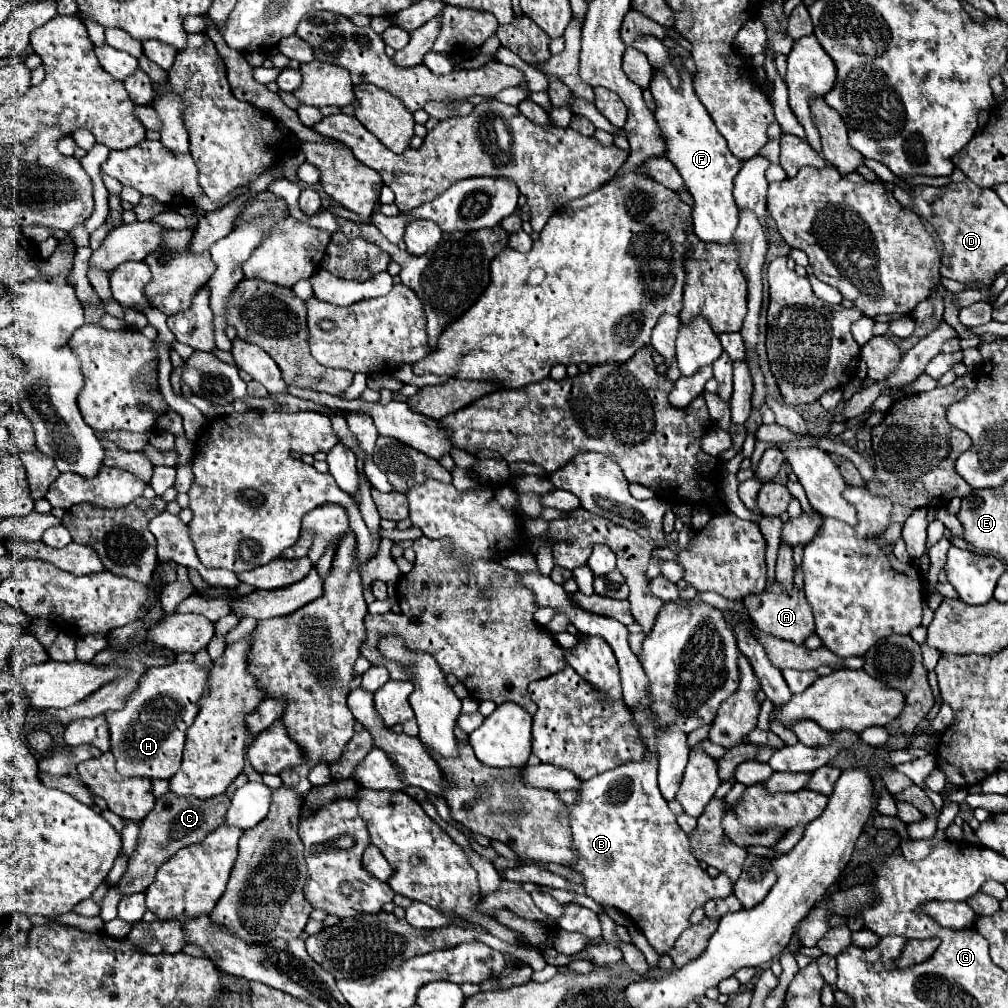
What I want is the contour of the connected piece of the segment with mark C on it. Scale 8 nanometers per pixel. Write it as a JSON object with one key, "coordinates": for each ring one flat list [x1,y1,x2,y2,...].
{"coordinates":[[167,792,163,798,155,802,155,808,141,820,141,834,137,850,133,852,127,872,119,880,117,888,121,890,121,896,145,892,147,886,155,880,157,868,167,862,171,856,175,856,181,848,187,848,191,844,201,842,209,832,219,828,225,820,225,812,229,808,227,794,215,796,215,798,195,798,195,796,177,796,173,792]]}

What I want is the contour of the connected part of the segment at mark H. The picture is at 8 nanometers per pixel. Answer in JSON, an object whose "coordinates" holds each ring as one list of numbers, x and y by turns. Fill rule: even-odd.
{"coordinates":[[173,662,159,670,149,668,137,686,137,692,125,700,125,708,105,712,111,734,111,752,121,776,169,780,179,770,185,732,197,716,197,700,207,690,209,672,209,668,201,668,195,662]]}

